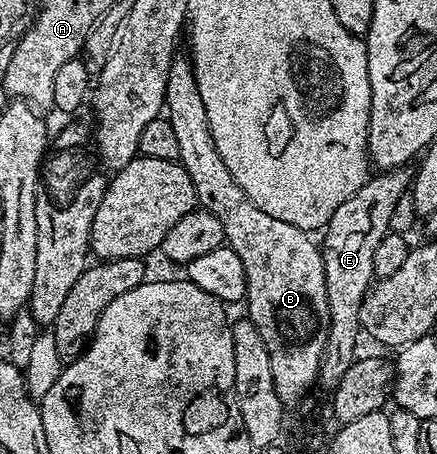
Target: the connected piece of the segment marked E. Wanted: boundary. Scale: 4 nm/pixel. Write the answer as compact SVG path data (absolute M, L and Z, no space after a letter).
M410 166L387 169L375 174L368 178L365 185L361 185L361 189L357 189L357 193L353 193L353 197L341 201L341 205L337 205L333 217L322 232L324 235L323 239L321 238L321 250L325 265L325 289L329 299L329 325L327 326L327 344L323 350L323 360L319 366L317 383L320 388L323 386L327 393L334 392L341 377L345 377L345 369L349 369L349 365L354 363L357 358L355 346L358 345L359 339L361 340L361 301L375 279L373 252L389 233L389 220L392 218L393 209L402 198L409 195L412 187L413 171Z

